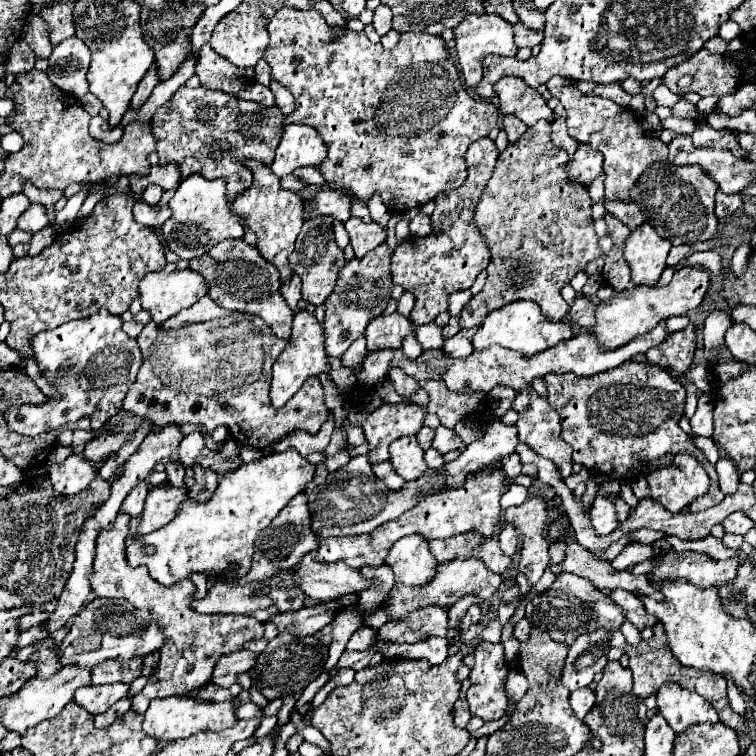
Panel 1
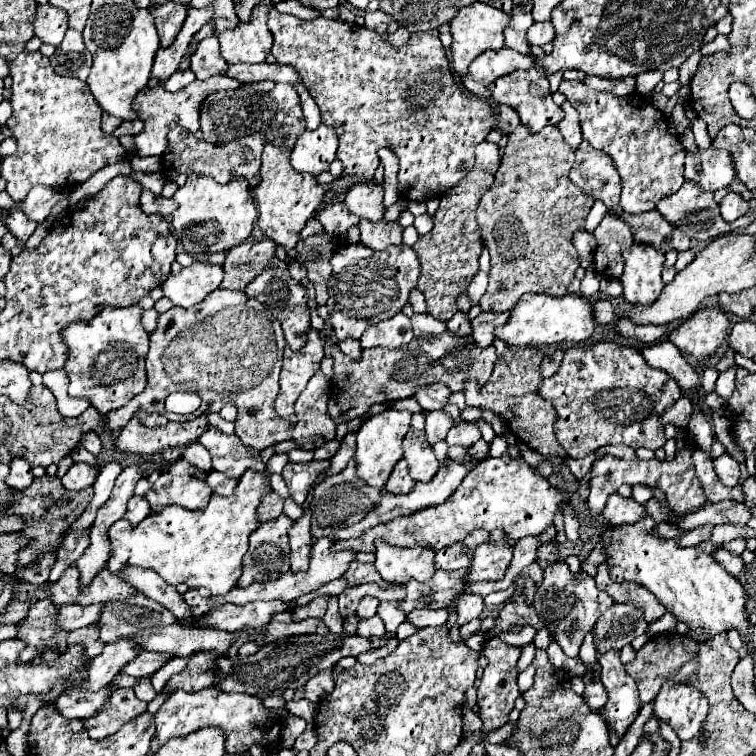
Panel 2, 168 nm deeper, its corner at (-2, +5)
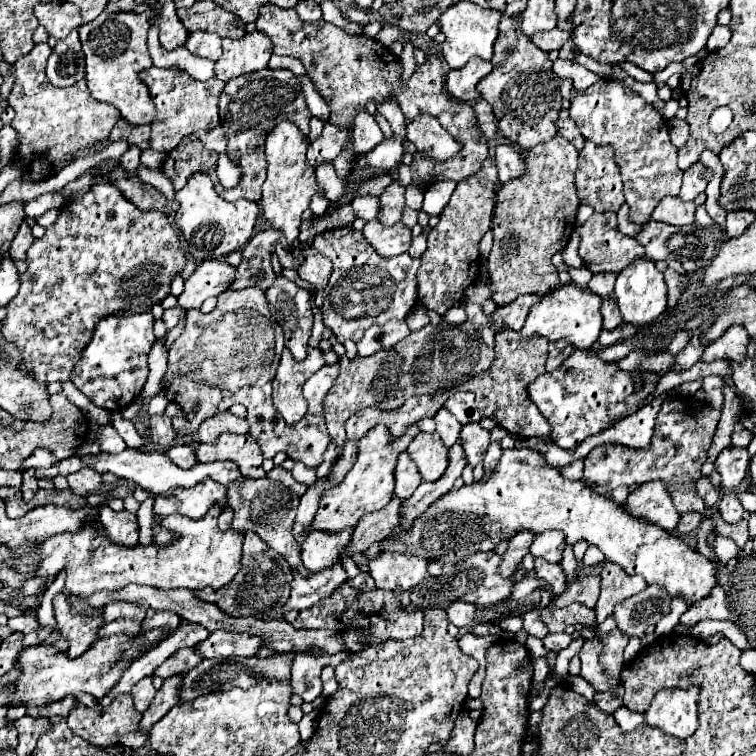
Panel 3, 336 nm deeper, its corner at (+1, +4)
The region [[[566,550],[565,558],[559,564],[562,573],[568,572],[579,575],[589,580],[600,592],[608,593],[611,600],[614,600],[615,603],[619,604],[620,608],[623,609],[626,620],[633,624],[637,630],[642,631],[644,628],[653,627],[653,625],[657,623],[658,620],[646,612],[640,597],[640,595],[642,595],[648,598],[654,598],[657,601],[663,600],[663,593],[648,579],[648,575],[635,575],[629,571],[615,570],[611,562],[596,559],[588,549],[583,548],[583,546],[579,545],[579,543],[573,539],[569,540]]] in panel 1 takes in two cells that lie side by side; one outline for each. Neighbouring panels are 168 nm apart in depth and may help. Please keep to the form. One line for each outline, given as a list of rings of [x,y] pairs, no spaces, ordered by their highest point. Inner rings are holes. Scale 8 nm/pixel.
[[[573,539],[569,540],[566,550],[565,558],[559,564],[562,573],[579,575],[589,580],[603,593],[620,589],[657,601],[663,600],[663,593],[648,579],[648,575],[615,570],[611,562],[596,559],[588,549]]]
[[[617,589],[608,593],[608,596],[616,604],[619,604],[624,611],[626,620],[633,624],[637,630],[642,631],[644,628],[653,627],[657,623],[658,620],[646,612],[640,595]]]

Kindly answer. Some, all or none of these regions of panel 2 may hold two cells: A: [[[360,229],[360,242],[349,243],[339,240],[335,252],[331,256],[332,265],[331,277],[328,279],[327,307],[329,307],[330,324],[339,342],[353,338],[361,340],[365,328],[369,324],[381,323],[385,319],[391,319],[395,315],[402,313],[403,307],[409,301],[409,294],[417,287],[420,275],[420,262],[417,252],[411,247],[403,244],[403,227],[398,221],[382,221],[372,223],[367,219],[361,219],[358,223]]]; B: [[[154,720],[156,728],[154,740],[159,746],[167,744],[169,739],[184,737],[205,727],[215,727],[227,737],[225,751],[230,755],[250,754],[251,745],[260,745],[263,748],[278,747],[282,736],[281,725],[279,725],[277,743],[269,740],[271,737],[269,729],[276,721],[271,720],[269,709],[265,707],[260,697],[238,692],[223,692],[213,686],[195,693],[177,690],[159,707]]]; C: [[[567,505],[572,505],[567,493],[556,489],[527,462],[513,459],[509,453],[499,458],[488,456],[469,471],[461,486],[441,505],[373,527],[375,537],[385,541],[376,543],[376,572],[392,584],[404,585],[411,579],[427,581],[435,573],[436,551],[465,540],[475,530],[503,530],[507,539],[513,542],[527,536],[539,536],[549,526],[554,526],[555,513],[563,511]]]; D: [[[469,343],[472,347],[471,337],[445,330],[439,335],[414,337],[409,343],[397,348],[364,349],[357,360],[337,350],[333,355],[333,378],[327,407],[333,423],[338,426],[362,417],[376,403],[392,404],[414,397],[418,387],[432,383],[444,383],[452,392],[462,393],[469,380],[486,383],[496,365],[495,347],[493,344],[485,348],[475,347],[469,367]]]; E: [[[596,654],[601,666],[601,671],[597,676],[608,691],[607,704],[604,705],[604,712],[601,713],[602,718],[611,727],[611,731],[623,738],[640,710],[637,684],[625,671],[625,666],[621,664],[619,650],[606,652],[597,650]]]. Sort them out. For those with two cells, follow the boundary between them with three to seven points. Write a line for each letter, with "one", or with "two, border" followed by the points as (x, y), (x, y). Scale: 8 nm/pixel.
A: two, border (360, 242), (374, 250), (383, 250), (392, 244), (402, 244)
B: one
C: two, border (384, 542), (399, 547), (424, 546), (429, 547), (434, 552)
D: one
E: one

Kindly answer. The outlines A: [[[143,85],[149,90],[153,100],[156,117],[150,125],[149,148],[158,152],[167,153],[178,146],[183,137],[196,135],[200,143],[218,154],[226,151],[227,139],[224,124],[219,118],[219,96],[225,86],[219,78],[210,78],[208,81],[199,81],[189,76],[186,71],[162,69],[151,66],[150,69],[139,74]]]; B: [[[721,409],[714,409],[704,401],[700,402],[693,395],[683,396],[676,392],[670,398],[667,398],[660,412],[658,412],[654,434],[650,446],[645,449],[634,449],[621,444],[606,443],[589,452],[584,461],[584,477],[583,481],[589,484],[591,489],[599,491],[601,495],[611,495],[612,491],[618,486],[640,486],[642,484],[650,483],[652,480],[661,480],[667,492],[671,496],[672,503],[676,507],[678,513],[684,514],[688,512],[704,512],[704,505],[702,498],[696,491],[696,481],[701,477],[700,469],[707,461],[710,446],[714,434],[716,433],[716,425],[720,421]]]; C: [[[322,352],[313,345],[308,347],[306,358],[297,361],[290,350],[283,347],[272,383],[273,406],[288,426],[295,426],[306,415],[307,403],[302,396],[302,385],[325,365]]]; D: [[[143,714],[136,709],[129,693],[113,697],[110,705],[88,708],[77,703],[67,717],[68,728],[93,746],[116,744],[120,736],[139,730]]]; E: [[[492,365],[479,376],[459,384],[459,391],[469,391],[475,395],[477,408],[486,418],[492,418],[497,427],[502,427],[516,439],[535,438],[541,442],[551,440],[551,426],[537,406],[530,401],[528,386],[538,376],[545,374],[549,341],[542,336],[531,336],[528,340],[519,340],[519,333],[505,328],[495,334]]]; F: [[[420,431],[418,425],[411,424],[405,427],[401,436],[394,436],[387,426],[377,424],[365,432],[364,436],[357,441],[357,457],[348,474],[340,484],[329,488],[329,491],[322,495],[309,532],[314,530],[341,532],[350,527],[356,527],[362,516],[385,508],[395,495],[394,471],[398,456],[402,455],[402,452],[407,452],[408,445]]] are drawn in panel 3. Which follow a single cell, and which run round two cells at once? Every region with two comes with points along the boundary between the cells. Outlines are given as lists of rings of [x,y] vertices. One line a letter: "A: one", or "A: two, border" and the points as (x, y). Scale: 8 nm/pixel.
A: one
B: one
C: one
D: one
E: one
F: one

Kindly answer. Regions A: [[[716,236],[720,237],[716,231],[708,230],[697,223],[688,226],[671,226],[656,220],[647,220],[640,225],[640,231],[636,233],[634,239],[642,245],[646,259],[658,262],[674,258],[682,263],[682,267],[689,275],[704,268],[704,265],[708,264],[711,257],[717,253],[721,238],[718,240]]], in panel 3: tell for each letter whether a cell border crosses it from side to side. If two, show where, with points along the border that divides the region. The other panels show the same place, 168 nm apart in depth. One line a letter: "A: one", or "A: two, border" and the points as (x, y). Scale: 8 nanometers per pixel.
A: one

